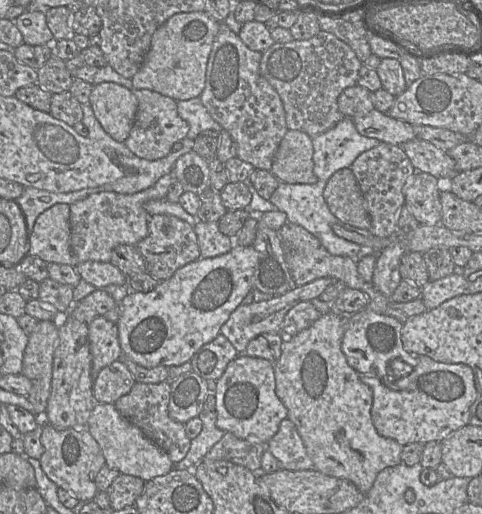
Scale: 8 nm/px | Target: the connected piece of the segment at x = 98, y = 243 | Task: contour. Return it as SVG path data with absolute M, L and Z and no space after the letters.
M165 174L152 187L134 194L99 192L70 205L70 246L77 261L110 262L112 250L121 244L134 245L148 235L150 215L145 204L166 199L172 175Z

